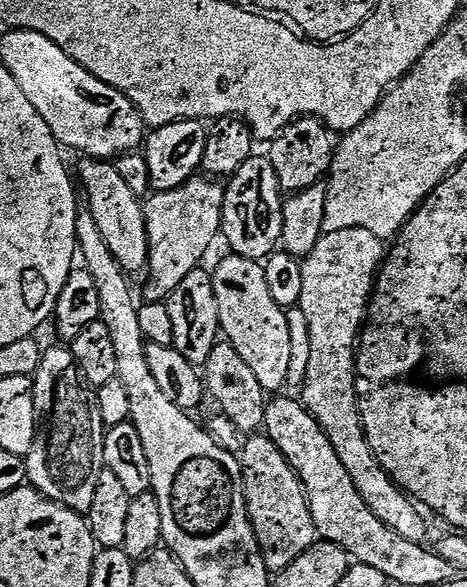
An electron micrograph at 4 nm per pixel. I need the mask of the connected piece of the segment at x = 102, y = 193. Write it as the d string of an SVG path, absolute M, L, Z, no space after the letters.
M116 166L93 167L97 168L81 168L75 172L76 179L83 189L84 199L85 196L89 199L87 210L95 220L103 242L107 242L107 250L115 254L122 273L144 273L149 262L149 239L145 230L145 209L142 201L133 193L131 186L127 186L127 182L119 178Z

